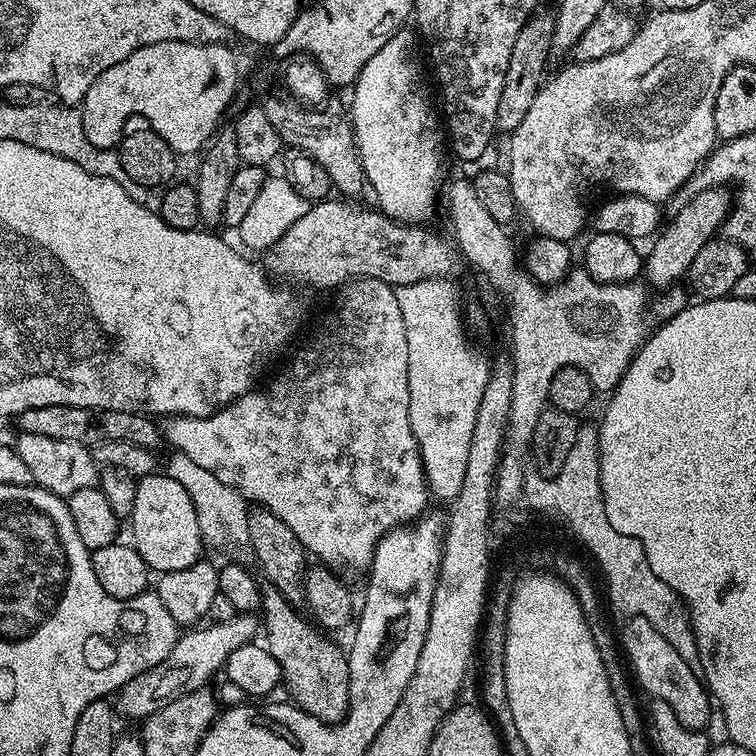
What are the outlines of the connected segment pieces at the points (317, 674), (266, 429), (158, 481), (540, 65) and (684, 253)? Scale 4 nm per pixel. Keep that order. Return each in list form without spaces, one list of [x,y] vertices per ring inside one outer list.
[[[271,586],[262,592],[262,632],[268,635],[266,647],[278,662],[283,687],[288,687],[291,703],[324,724],[339,724],[348,717],[354,692],[350,687],[348,658],[307,615],[299,616],[297,609],[282,593]]]
[[[361,276],[359,278],[350,279],[347,283],[341,284],[335,293],[336,301],[332,304],[332,317],[324,324],[324,329],[317,334],[312,340],[312,348],[304,348],[272,381],[269,382],[268,388],[257,387],[255,390],[249,390],[233,402],[227,404],[219,412],[215,412],[212,416],[165,416],[162,420],[162,436],[165,441],[168,440],[177,449],[179,455],[186,458],[194,458],[194,462],[198,462],[198,466],[202,466],[202,470],[210,470],[210,474],[214,474],[214,478],[218,478],[218,482],[224,484],[225,489],[231,490],[233,493],[244,497],[245,501],[251,502],[253,505],[268,508],[274,514],[278,514],[278,518],[282,518],[282,522],[286,522],[286,526],[290,526],[290,530],[294,530],[294,534],[298,534],[298,542],[302,542],[302,546],[309,553],[316,555],[317,561],[323,562],[328,566],[337,566],[341,564],[344,568],[362,568],[367,569],[372,563],[372,555],[378,546],[380,539],[393,528],[401,527],[400,525],[400,348],[404,348],[404,342],[407,340],[406,326],[403,324],[403,314],[398,298],[396,297],[396,288],[386,282],[378,282],[374,278]]]
[[[166,474],[141,476],[136,480],[134,510],[130,517],[132,523],[131,543],[142,554],[153,573],[163,574],[174,570],[186,570],[201,559],[206,545],[200,529],[202,521],[198,506],[186,494],[186,486]]]
[[[537,11],[530,17],[522,26],[522,30],[518,30],[518,38],[514,38],[514,50],[510,52],[510,59],[507,63],[501,100],[498,101],[498,118],[496,119],[497,129],[502,132],[505,131],[506,134],[517,129],[522,124],[523,119],[526,118],[531,103],[540,93],[548,58],[554,52],[552,39],[554,38],[556,18],[551,11],[544,11]]]
[[[727,187],[707,188],[701,192],[689,195],[689,200],[672,216],[672,221],[665,223],[659,229],[658,235],[651,241],[652,249],[646,252],[646,259],[642,264],[642,276],[649,285],[654,284],[664,290],[677,283],[676,280],[685,275],[690,262],[706,246],[708,240],[713,239],[723,229],[724,220],[732,211],[734,196]]]

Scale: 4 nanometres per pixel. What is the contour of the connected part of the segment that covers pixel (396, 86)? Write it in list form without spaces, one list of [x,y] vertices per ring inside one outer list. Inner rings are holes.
[[[401,30],[397,32],[378,54],[374,54],[366,66],[362,67],[352,92],[352,116],[350,123],[356,133],[356,151],[360,153],[360,161],[364,167],[364,178],[370,192],[376,195],[379,211],[391,220],[399,220],[401,224],[413,226],[423,225],[435,214],[436,195],[441,195],[440,175],[444,172],[444,156],[440,153],[440,136],[442,140],[442,124],[438,112],[432,109],[432,100],[428,97],[428,84],[420,73],[420,64],[412,53],[412,47],[418,44],[415,31]]]

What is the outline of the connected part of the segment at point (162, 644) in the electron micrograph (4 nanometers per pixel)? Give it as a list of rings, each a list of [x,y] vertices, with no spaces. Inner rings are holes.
[[[155,591],[143,592],[140,596],[129,600],[119,600],[104,592],[104,604],[116,604],[118,601],[126,628],[88,628],[88,636],[80,636],[80,644],[90,644],[90,636],[98,636],[107,647],[109,644],[110,647],[116,648],[116,657],[106,662],[106,670],[99,668],[96,672],[90,672],[90,666],[86,666],[86,663],[82,664],[80,658],[80,668],[88,668],[88,676],[112,676],[112,684],[104,684],[104,698],[119,692],[120,687],[130,682],[130,678],[162,663],[174,650],[177,640],[182,635],[170,610],[162,606]]]

